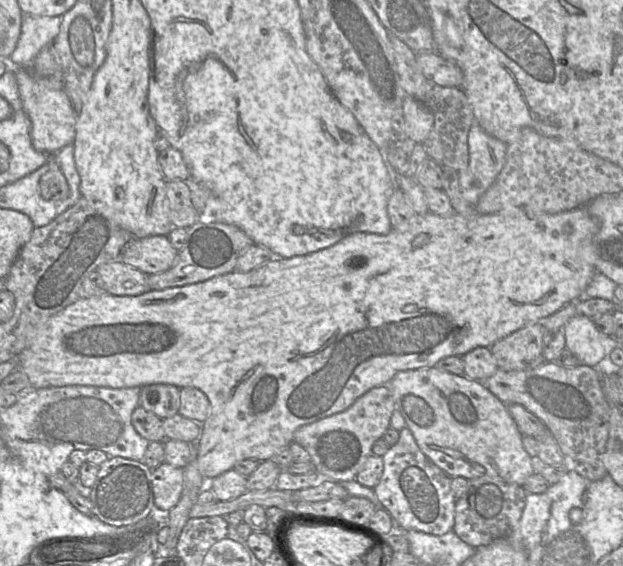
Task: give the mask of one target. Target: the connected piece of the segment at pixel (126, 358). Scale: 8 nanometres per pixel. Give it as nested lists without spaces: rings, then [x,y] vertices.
[[[586,205],[577,207],[572,210],[559,212],[556,214],[541,214],[535,218],[527,217],[521,209],[516,207],[505,207],[502,211],[496,214],[478,214],[475,217],[464,217],[456,212],[453,212],[446,216],[436,215],[432,212],[426,212],[424,214],[415,213],[414,216],[409,220],[406,227],[401,229],[393,228],[385,235],[375,233],[363,233],[357,232],[347,235],[339,242],[334,245],[313,252],[311,254],[295,256],[291,258],[275,257],[262,265],[248,271],[248,272],[237,272],[231,271],[227,274],[212,277],[203,282],[188,284],[184,286],[170,287],[163,290],[150,290],[137,296],[116,296],[111,294],[105,294],[103,296],[91,297],[91,298],[80,298],[73,304],[67,306],[60,313],[50,317],[45,324],[38,330],[36,336],[31,343],[17,355],[18,369],[26,374],[29,379],[30,388],[47,388],[47,387],[64,387],[64,386],[95,386],[95,387],[106,387],[106,388],[129,388],[129,387],[142,387],[150,384],[170,384],[177,386],[178,388],[193,387],[200,389],[209,399],[211,404],[211,413],[209,417],[201,425],[201,435],[195,443],[195,459],[198,470],[202,476],[210,481],[220,474],[234,469],[234,466],[245,460],[255,459],[259,462],[270,460],[276,454],[289,447],[293,442],[294,433],[296,430],[307,424],[311,424],[315,421],[331,416],[333,414],[342,412],[349,408],[360,396],[366,393],[373,387],[387,384],[398,372],[418,369],[418,368],[429,368],[434,367],[435,364],[442,358],[448,356],[463,356],[467,352],[477,347],[491,347],[494,343],[500,339],[508,336],[509,334],[517,331],[518,329],[533,323],[538,322],[541,319],[551,316],[566,304],[585,297],[585,290],[588,287],[592,277],[596,274],[594,267],[595,262],[595,249],[593,238],[598,230],[598,221],[588,212]]]

